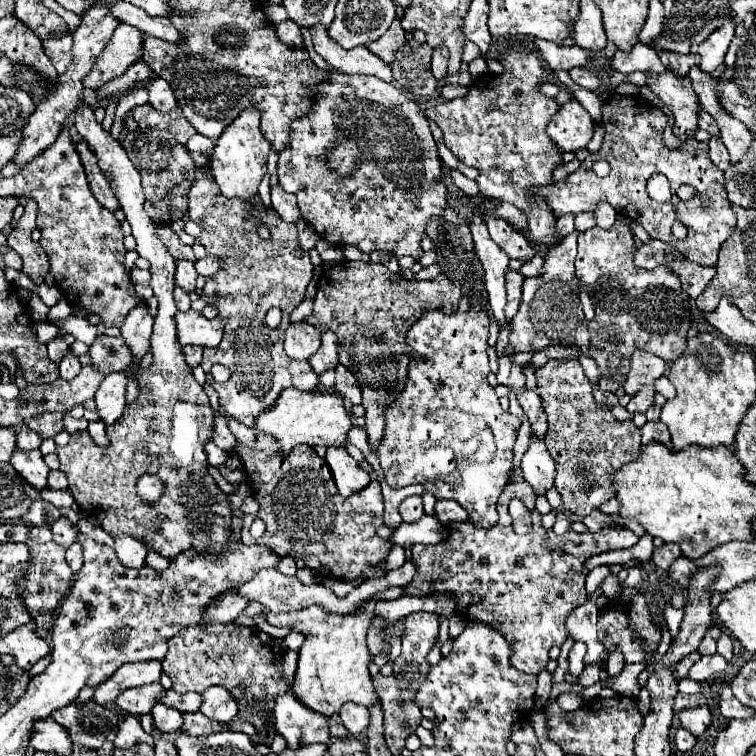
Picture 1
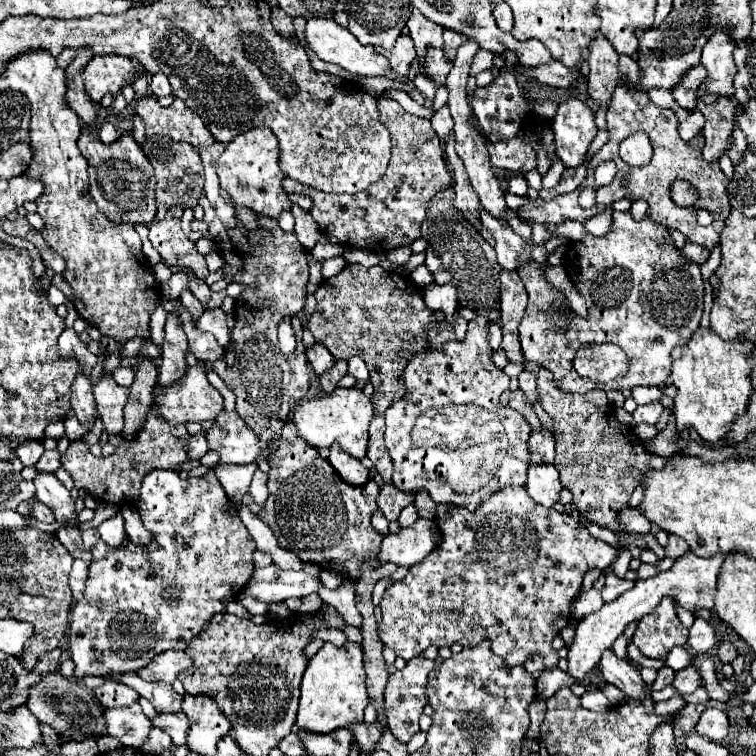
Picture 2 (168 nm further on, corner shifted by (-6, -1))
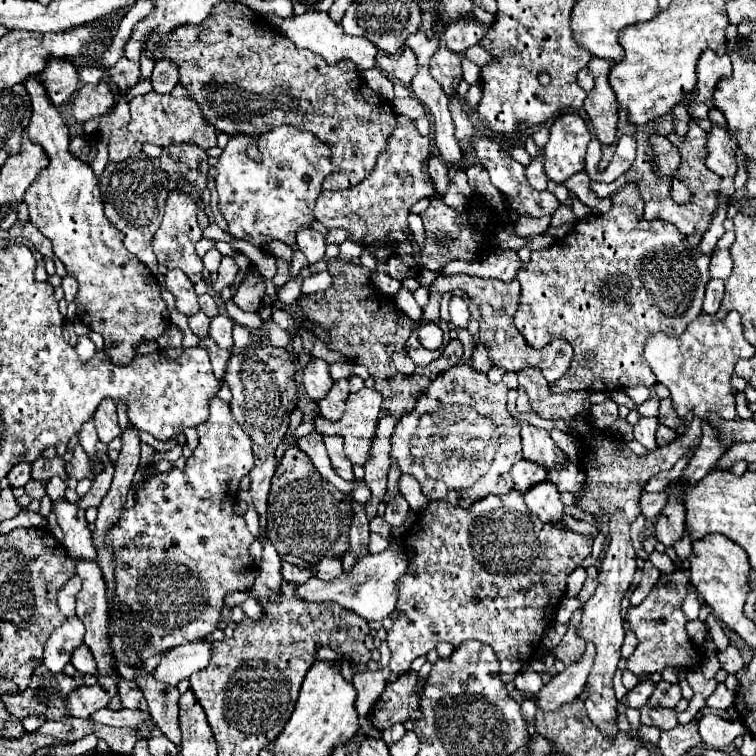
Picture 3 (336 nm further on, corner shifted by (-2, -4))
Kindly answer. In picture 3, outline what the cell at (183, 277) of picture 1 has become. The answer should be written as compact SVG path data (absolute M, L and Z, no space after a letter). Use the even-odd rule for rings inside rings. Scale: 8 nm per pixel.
M204 293L204 295L200 295L198 297L198 305L200 305L200 309L206 313L206 315L218 315L218 305L216 305L216 301L208 295L208 293Z

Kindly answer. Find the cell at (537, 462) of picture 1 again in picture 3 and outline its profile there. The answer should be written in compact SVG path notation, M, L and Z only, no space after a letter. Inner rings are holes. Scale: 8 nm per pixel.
M542 481L540 485L532 485L528 493L524 493L524 501L532 513L536 513L542 521L562 521L564 505L560 501L560 493L556 485L550 481Z

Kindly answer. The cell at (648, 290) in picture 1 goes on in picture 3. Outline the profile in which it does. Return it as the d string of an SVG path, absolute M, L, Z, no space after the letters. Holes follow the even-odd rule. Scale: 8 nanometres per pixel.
M626 183L614 197L612 197L612 203L614 207L604 213L604 215L588 215L584 219L580 219L578 223L574 223L572 231L564 237L564 239L558 239L554 241L554 245L550 245L548 249L540 249L540 251L532 251L532 257L530 257L530 263L526 267L522 267L518 271L518 281L522 285L522 297L520 297L520 305L518 305L518 311L516 311L516 317L514 317L514 323L516 323L516 329L522 333L522 337L528 341L528 345L532 345L532 349L544 349L544 345L548 345L548 341L554 341L554 339L564 339L572 345L574 349L574 359L572 359L572 365L568 367L568 373L564 373L564 377L560 377L560 381L554 381L550 383L548 387L552 389L552 393L568 393L568 391L602 391L602 393L610 393L610 391L618 391L618 389L630 389L630 387L638 387L638 385L644 385L648 389L652 389L656 385L656 375L652 373L652 369L648 367L648 363L644 361L644 345L646 345L646 339L652 337L652 333L664 333L668 337L680 337L680 333L684 333L684 329L688 327L688 323L692 323L700 313L702 313L702 301L704 301L704 287L710 279L710 271L708 271L708 263L710 263L710 255L704 255L700 253L698 247L690 247L686 243L686 235L682 235L672 223L668 221L660 221L660 219L654 219L654 221L646 221L644 215L642 215L642 199L640 199L640 193L636 189L636 185L632 183ZM586 351L592 351L594 357L586 363L584 361L584 353Z

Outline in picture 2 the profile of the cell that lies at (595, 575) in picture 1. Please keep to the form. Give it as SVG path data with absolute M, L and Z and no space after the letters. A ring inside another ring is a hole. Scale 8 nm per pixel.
M592 588L588 592L580 592L580 596L576 596L576 602L572 606L572 618L580 620L582 616L596 612L602 604L604 604L604 600L602 600L602 594L598 590Z

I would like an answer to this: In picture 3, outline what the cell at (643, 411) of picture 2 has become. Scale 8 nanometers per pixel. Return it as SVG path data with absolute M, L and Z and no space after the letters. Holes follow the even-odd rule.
M640 417L638 423L634 425L634 439L640 441L646 449L654 451L656 449L656 427L658 427L658 419L656 417Z

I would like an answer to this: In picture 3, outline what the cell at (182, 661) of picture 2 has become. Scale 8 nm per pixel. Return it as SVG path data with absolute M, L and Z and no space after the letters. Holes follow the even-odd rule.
M206 641L184 643L162 655L162 661L152 671L152 677L156 677L156 681L174 687L178 685L178 681L188 679L192 673L204 669L208 661L210 661L210 643Z

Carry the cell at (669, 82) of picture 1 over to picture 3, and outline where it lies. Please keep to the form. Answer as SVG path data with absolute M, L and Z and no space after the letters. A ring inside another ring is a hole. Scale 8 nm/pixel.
M712 109L708 113L708 119L712 121L712 131L708 133L706 167L720 177L732 177L736 173L736 139L730 137L724 115L718 109Z

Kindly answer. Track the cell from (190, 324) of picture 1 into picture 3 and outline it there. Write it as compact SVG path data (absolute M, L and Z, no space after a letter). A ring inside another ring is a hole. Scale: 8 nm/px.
M216 315L210 321L208 337L216 341L218 347L230 349L232 347L232 321L226 315Z

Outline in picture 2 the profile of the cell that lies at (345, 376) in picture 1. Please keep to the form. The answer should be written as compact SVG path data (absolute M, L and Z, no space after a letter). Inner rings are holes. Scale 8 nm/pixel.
M352 356L352 358L348 360L348 374L354 376L354 378L358 378L360 382L368 382L368 368L366 368L366 364L362 362L360 356Z

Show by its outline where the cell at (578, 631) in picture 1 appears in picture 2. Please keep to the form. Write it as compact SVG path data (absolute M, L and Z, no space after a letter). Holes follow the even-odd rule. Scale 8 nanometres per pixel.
M604 650L602 660L600 660L600 670L606 682L618 686L630 700L642 702L646 696L650 696L650 690L644 684L640 672L632 668L628 662L618 660L612 650Z

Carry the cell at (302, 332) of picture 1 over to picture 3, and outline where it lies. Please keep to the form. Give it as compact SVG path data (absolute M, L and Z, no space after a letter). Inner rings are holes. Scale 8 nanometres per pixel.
M312 357L310 363L306 365L304 387L306 387L306 393L310 399L314 399L314 401L322 399L328 393L328 389L332 387L332 377L330 377L328 369L330 369L330 363L324 359L318 359L318 357Z

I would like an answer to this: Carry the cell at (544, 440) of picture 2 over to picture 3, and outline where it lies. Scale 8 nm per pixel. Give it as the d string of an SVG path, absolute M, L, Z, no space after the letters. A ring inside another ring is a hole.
M520 459L510 469L510 475L514 479L514 489L518 489L518 491L526 491L526 489L530 489L536 483L546 481L546 473L548 471L546 471L544 465L534 463L534 461L528 461L528 459Z

